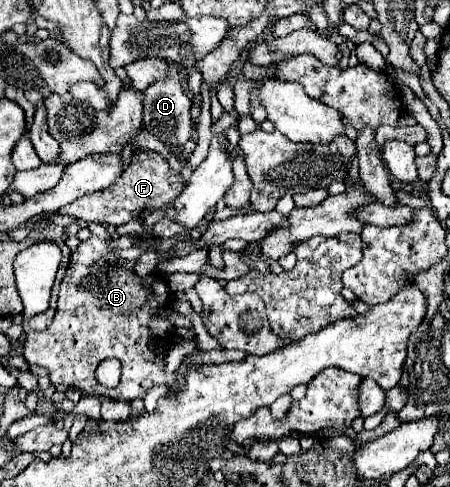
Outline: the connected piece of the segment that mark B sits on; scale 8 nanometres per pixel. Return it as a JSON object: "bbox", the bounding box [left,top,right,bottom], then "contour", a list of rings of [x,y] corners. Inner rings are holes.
{"bbox":[24,223,186,401],"contour":[[[90,223],[88,229],[92,237],[80,243],[80,247],[72,253],[68,271],[60,283],[60,295],[58,295],[58,307],[56,307],[54,321],[44,331],[30,331],[32,335],[28,337],[28,343],[24,343],[24,359],[28,361],[28,365],[44,367],[54,385],[64,383],[68,387],[78,387],[84,395],[106,395],[118,401],[132,401],[138,397],[142,399],[150,387],[160,385],[160,383],[168,383],[174,391],[180,391],[184,387],[186,371],[184,375],[164,371],[164,359],[172,345],[164,339],[154,337],[148,329],[148,321],[158,315],[158,309],[162,307],[162,303],[170,301],[172,293],[168,285],[162,283],[158,275],[138,277],[134,271],[126,271],[118,267],[118,257],[108,247],[110,235],[106,233],[104,225]],[[108,357],[116,357],[122,363],[122,379],[116,389],[102,387],[94,377],[98,363]]]}

